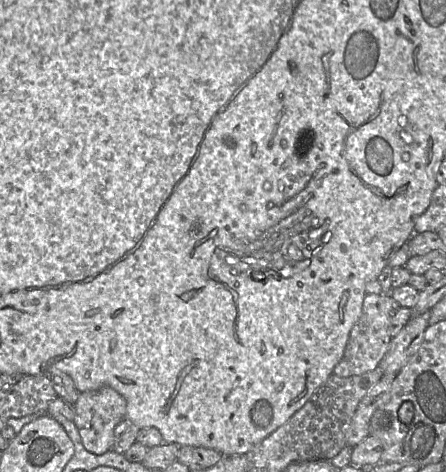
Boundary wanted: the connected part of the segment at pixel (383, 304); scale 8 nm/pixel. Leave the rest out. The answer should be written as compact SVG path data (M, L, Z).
M366 294L361 316L350 331L343 357L334 367L333 374L340 377L350 377L376 369L389 349L392 340L389 334L390 322L400 308L399 303L390 295Z

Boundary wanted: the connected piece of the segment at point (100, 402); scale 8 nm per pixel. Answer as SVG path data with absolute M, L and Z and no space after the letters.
M105 386L94 391L80 392L73 409L73 422L84 448L95 455L111 450L114 444L114 429L125 419L124 397L113 388Z

